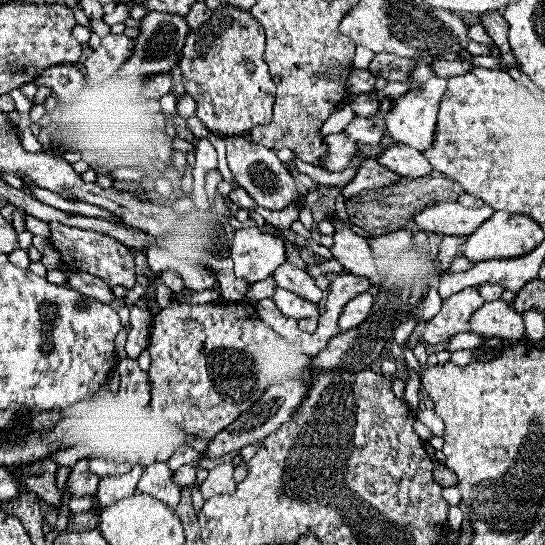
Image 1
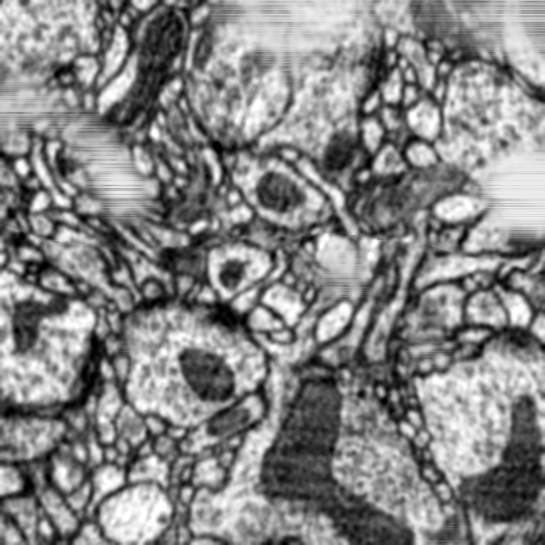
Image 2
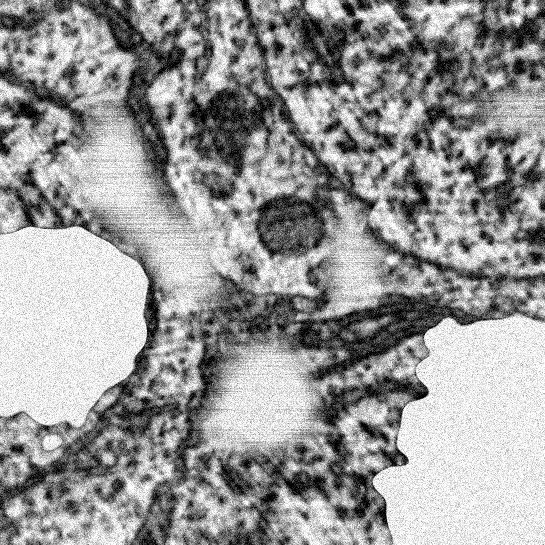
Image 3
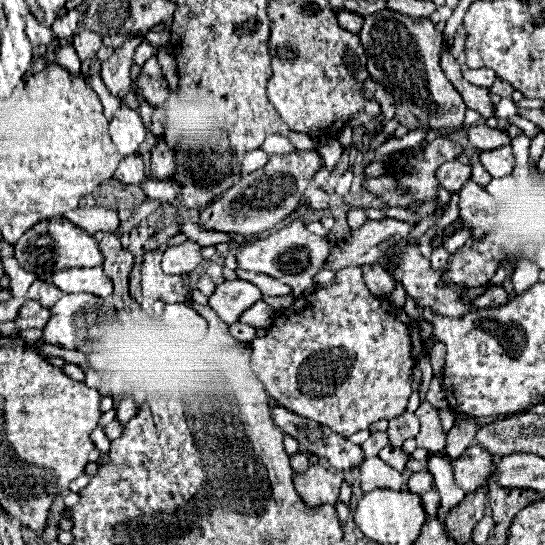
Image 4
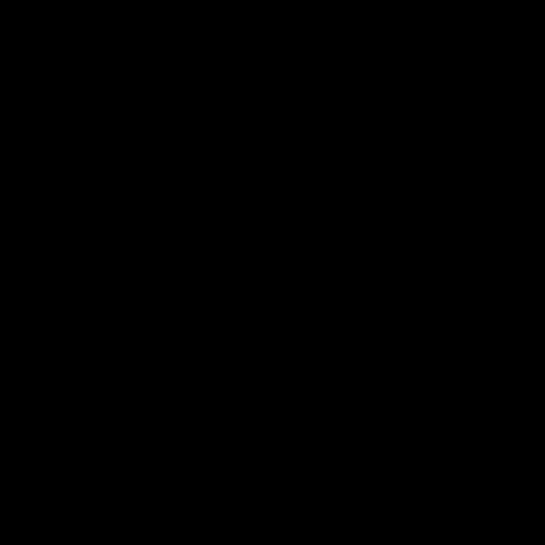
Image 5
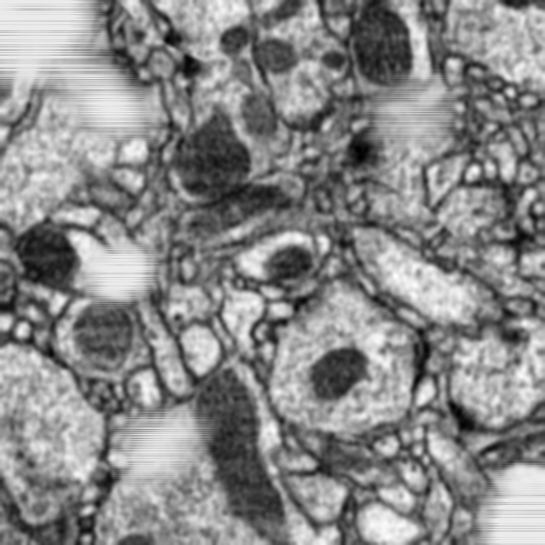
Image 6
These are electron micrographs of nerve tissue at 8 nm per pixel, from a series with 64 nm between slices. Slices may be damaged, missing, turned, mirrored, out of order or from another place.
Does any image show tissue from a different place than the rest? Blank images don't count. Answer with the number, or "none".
3

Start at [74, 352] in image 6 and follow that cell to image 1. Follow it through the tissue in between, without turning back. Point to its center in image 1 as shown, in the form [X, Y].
[453, 318]

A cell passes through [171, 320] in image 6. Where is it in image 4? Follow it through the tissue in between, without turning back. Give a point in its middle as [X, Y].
[157, 286]

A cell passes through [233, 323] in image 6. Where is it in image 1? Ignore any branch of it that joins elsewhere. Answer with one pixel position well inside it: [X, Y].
[288, 278]

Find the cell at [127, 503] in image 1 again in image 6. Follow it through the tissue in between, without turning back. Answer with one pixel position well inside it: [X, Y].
[379, 527]

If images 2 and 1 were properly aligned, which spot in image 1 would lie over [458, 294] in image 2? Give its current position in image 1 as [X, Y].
[477, 306]

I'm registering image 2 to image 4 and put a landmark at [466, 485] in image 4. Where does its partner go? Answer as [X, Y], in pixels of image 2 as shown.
[64, 493]

